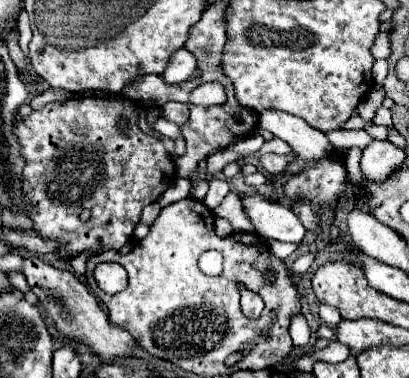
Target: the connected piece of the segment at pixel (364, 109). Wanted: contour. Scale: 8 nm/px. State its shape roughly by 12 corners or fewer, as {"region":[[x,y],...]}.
{"region":[[385,90],[369,92],[359,104],[359,116],[371,120],[385,98]]}

